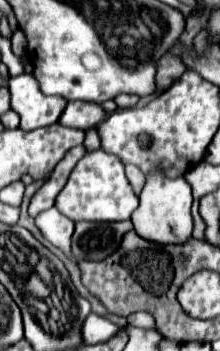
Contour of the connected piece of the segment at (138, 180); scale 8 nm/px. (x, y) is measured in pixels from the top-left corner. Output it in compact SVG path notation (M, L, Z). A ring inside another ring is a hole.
M128 164L126 166L126 178L130 180L130 184L132 184L132 190L136 192L136 196L142 192L142 188L144 188L144 182L146 182L146 176L136 168L136 166L132 166L132 164Z

